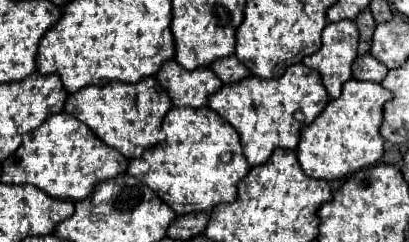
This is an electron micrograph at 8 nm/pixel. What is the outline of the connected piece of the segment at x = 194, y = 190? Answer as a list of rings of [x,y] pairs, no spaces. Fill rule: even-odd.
[[[172,107],[164,117],[162,131],[166,133],[164,143],[146,151],[144,157],[130,159],[126,169],[128,175],[138,177],[138,181],[154,189],[154,193],[158,193],[158,197],[176,211],[176,215],[212,211],[218,203],[236,199],[236,185],[250,171],[250,165],[242,155],[236,129],[226,119],[210,107]]]

